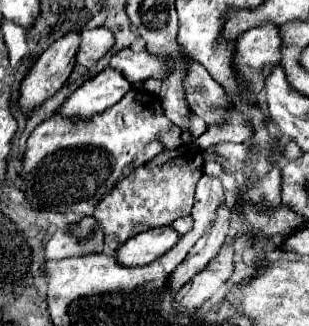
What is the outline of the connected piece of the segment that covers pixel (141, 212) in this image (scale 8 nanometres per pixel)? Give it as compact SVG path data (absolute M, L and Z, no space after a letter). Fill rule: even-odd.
M187 144L177 150L163 150L155 162L139 166L135 174L123 178L111 194L107 194L95 208L95 218L105 230L105 242L111 250L117 250L127 238L133 238L139 232L145 232L155 226L167 226L177 218L189 216L195 202L195 186L203 174L203 156L195 144ZM199 156L199 172L197 172Z

